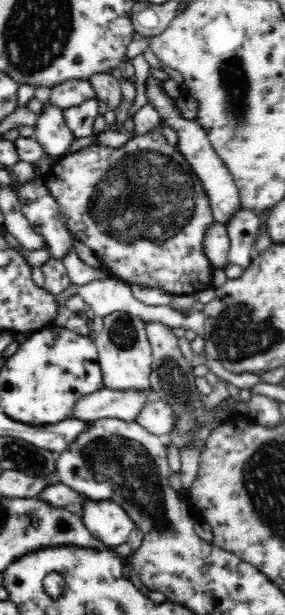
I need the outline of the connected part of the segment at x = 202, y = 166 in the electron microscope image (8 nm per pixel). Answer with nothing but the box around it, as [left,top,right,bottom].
[146,77,242,225]

